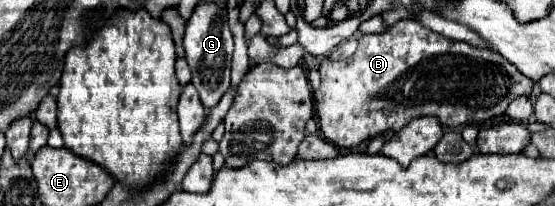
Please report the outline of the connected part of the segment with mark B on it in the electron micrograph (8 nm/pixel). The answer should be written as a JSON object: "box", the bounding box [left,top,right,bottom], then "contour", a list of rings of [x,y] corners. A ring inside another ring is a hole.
{"box":[314,19,534,147],"contour":[[[412,19],[396,21],[384,33],[362,35],[356,53],[344,61],[326,59],[320,65],[322,83],[314,93],[314,107],[320,121],[320,133],[326,141],[338,147],[358,147],[362,141],[380,133],[396,133],[416,117],[432,115],[446,127],[458,127],[468,123],[482,123],[506,113],[510,101],[516,97],[530,97],[534,81],[522,75],[508,59],[492,49],[480,49],[460,43],[460,53],[452,51],[454,41],[438,35]]]}

